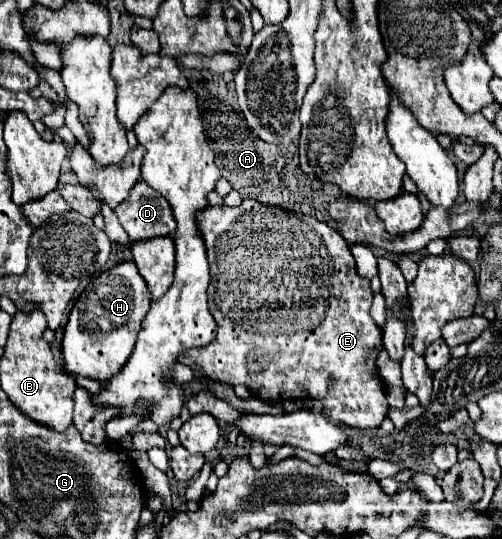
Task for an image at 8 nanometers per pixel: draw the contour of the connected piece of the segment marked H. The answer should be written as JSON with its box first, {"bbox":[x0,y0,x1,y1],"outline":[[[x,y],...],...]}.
{"bbox":[62,262,150,382],"outline":[[[122,262],[90,282],[78,296],[64,326],[62,368],[66,368],[66,374],[100,382],[106,382],[118,374],[118,370],[122,370],[126,364],[126,358],[132,354],[148,308],[150,292],[134,262]]]}

